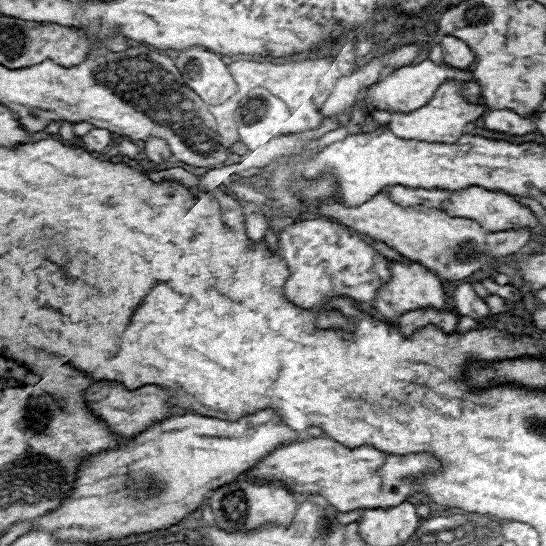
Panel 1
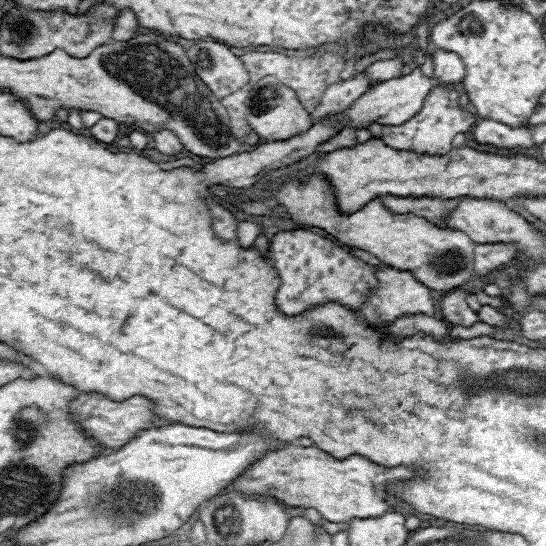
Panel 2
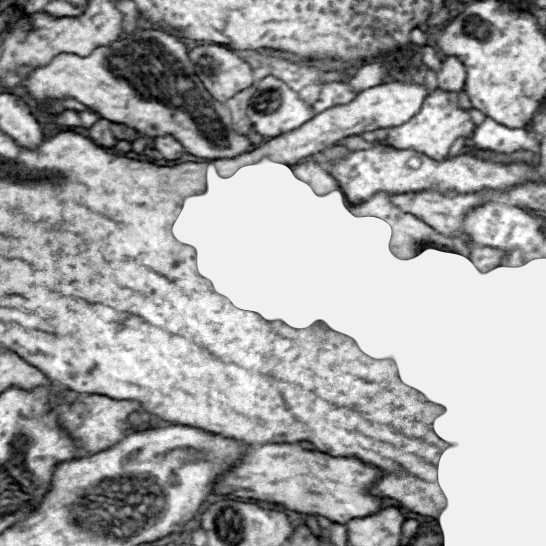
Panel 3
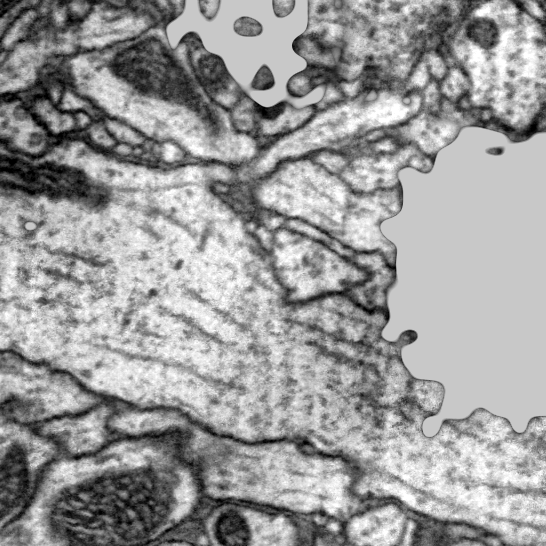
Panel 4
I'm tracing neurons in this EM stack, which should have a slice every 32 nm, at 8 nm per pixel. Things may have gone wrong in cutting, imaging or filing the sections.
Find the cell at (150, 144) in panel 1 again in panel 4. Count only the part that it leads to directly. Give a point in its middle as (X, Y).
(170, 153)

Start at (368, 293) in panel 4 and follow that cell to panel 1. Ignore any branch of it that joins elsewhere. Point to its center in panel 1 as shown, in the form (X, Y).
(413, 287)

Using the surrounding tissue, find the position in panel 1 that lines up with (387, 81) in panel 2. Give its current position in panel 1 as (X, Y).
(397, 71)

